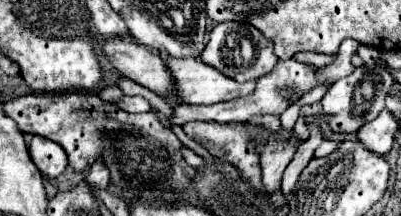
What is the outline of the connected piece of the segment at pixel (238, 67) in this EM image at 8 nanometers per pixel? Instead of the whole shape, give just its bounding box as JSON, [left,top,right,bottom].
[201,21,279,83]

